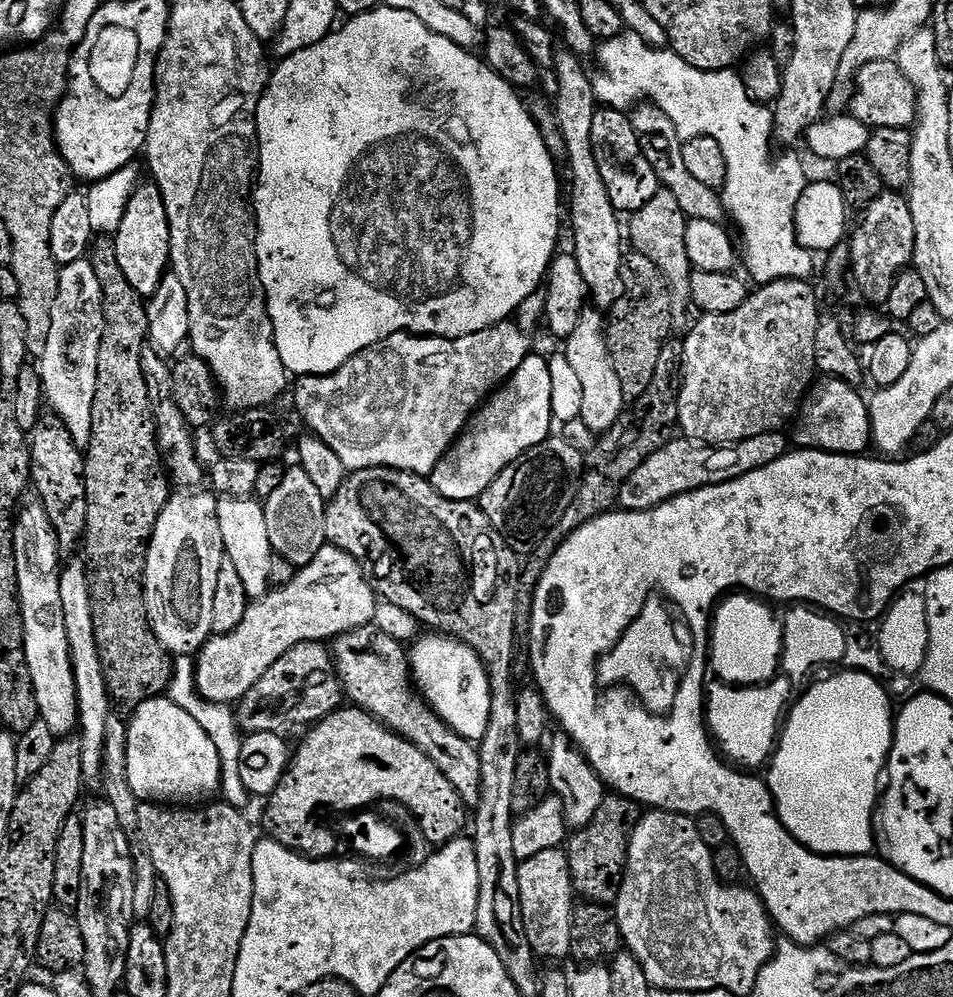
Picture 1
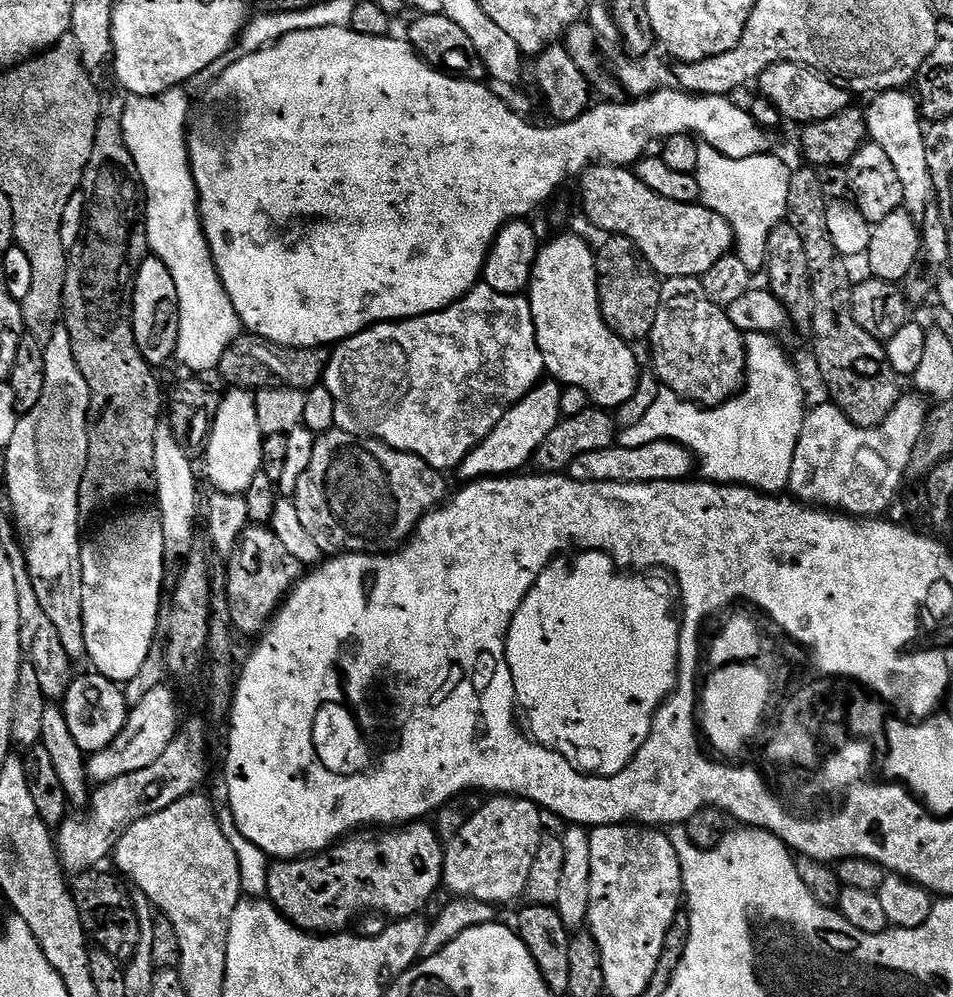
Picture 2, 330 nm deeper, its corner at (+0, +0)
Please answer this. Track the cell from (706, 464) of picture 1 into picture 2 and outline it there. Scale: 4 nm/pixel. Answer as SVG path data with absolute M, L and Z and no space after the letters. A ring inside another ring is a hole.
M659 440L637 448L613 446L606 450L594 450L590 454L582 454L578 458L574 458L574 462L566 469L566 475L569 478L578 482L586 482L587 484L657 484L667 480L684 482L691 477L688 476L691 472L694 472L694 457L692 453L681 444L675 444L669 440Z

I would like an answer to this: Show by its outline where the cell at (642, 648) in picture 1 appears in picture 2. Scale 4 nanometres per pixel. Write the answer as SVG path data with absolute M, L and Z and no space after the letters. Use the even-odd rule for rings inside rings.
M584 550L579 555L580 557L572 565L557 563L555 566L545 568L543 574L530 585L526 598L522 602L522 606L518 606L508 631L506 662L510 666L510 674L514 678L516 703L522 713L523 723L524 720L528 723L529 729L527 728L527 731L530 733L531 739L535 740L537 744L543 744L545 748L551 748L559 756L567 758L577 772L617 776L645 751L646 745L644 743L647 742L648 735L652 732L652 719L658 716L664 701L676 690L678 683L676 668L681 667L680 629L682 621L676 617L677 597L674 592L674 597L672 597L670 589L643 580L640 577L643 575L625 574L618 570L615 559L606 552Z

